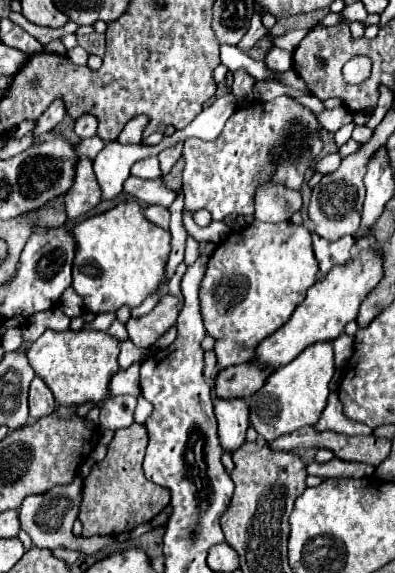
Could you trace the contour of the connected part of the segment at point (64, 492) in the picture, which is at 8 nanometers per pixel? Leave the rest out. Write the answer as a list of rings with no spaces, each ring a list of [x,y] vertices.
[[[89,459],[81,471],[73,477],[73,481],[69,485],[55,485],[45,493],[39,495],[29,495],[25,497],[21,509],[19,509],[19,519],[21,519],[21,529],[27,531],[27,535],[31,537],[33,545],[39,549],[79,549],[85,555],[91,555],[99,549],[103,549],[105,545],[113,543],[113,537],[93,537],[93,539],[83,539],[83,537],[75,537],[71,533],[71,527],[79,515],[79,507],[81,507],[81,489],[83,489],[83,479],[89,475],[93,461]]]

